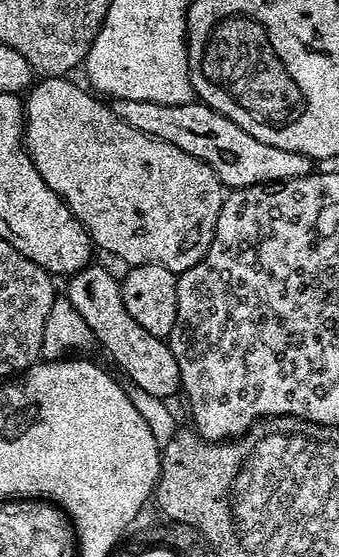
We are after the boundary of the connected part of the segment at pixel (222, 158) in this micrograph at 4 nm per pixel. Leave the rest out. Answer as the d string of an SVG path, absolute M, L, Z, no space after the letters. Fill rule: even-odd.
M122 99L113 100L110 108L122 123L134 127L134 131L142 131L142 135L157 137L166 143L174 143L174 147L194 155L202 164L211 167L214 175L218 175L218 179L229 190L289 181L295 177L304 177L314 169L312 158L294 151L282 151L282 147L270 147L254 139L254 135L242 131L238 123L226 119L226 115L200 104L196 99L185 105Z

